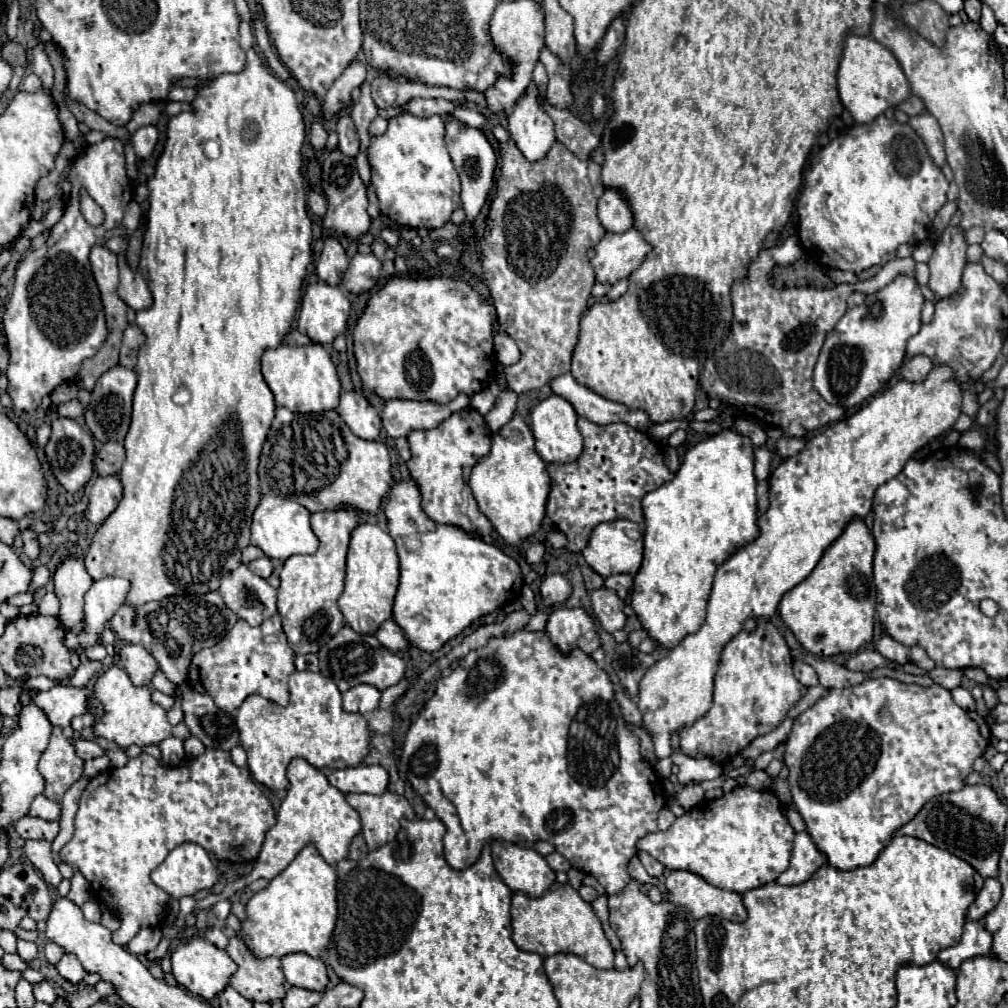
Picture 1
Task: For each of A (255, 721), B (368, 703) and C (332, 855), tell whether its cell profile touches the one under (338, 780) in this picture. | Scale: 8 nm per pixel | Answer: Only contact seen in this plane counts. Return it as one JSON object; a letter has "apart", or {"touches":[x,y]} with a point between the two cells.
{"A":{"touches":[344,767]},"B":"apart","C":{"touches":[334,785]}}

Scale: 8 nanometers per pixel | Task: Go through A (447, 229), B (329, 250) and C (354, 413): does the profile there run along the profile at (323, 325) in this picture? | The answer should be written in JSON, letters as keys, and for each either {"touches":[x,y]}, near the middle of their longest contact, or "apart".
{"A":"apart","B":{"touches":[328,283]},"C":"apart"}

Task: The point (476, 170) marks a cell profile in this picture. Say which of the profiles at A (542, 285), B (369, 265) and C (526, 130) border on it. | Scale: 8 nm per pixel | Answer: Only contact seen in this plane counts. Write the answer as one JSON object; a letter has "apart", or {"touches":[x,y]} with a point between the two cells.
{"A":{"touches":[496,167]},"B":"apart","C":"apart"}

